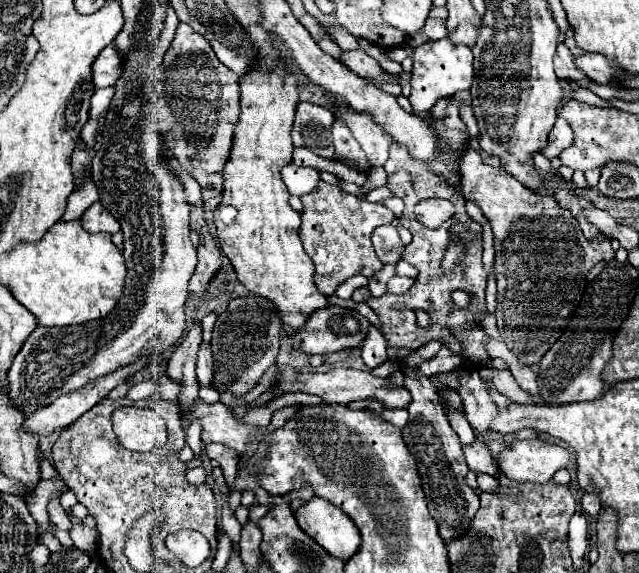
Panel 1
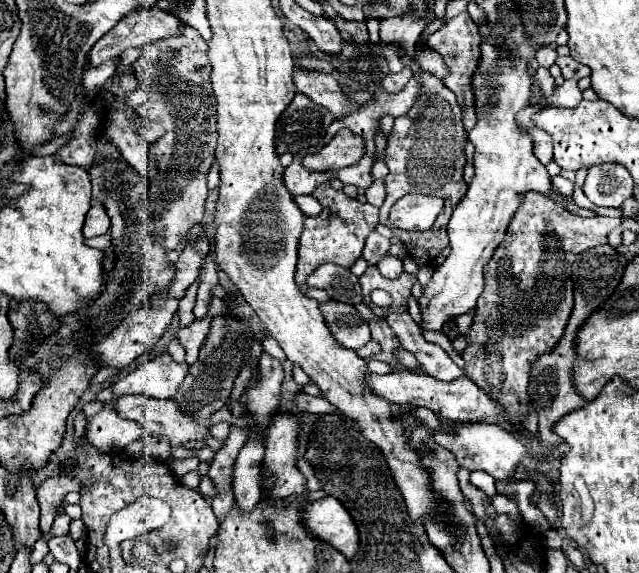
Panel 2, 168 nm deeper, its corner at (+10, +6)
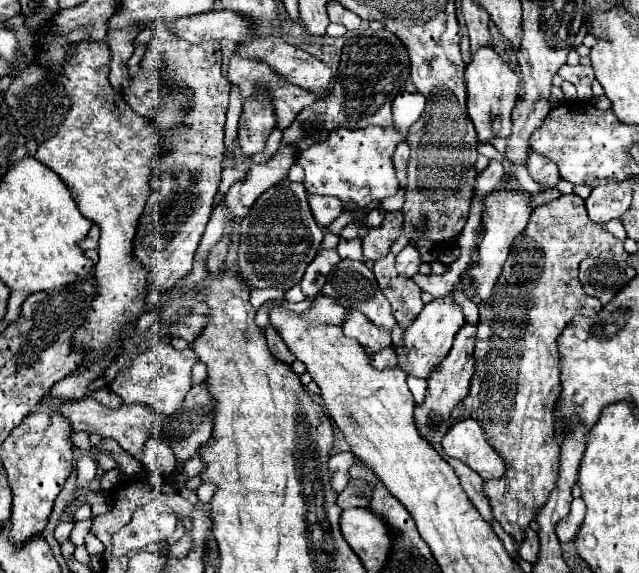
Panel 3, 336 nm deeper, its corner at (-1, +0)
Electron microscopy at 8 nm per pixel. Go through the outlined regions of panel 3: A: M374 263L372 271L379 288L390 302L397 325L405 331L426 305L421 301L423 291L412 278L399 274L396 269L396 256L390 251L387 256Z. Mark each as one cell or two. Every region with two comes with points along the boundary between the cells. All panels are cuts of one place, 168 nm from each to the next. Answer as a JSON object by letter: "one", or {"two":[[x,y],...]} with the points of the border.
{"A":"one"}

